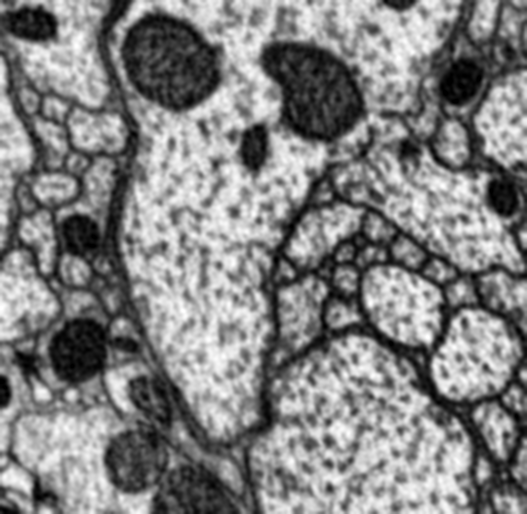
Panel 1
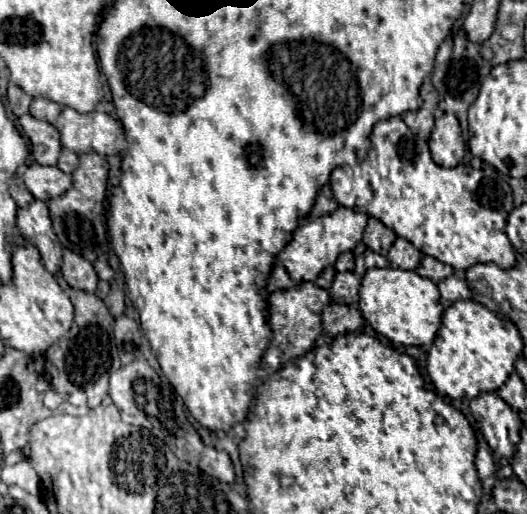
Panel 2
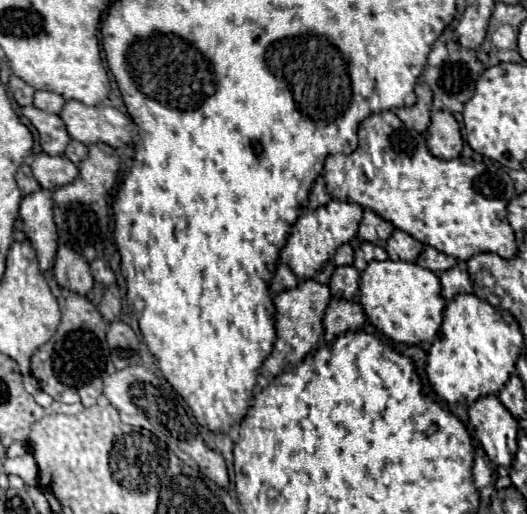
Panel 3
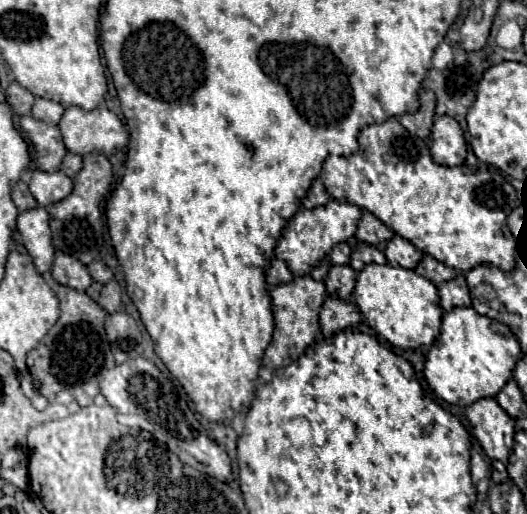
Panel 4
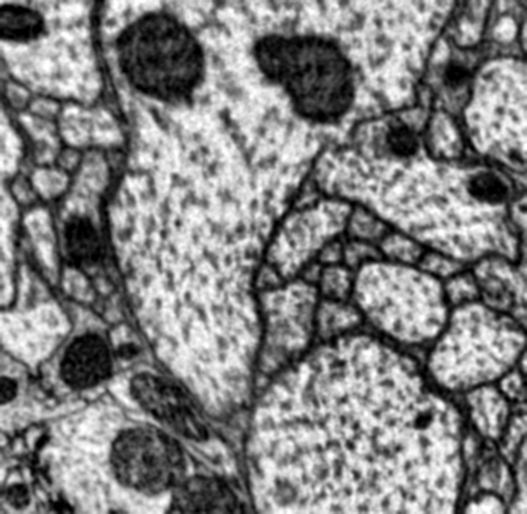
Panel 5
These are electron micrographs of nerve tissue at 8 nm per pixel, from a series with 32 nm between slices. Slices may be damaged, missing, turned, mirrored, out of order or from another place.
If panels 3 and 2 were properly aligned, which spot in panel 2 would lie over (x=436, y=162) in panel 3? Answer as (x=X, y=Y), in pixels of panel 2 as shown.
(x=436, y=169)

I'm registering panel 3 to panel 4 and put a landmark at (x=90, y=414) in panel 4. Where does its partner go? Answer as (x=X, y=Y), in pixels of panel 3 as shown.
(x=93, y=413)

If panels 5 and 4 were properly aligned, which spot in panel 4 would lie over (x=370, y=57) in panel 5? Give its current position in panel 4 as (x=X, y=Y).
(x=366, y=59)

